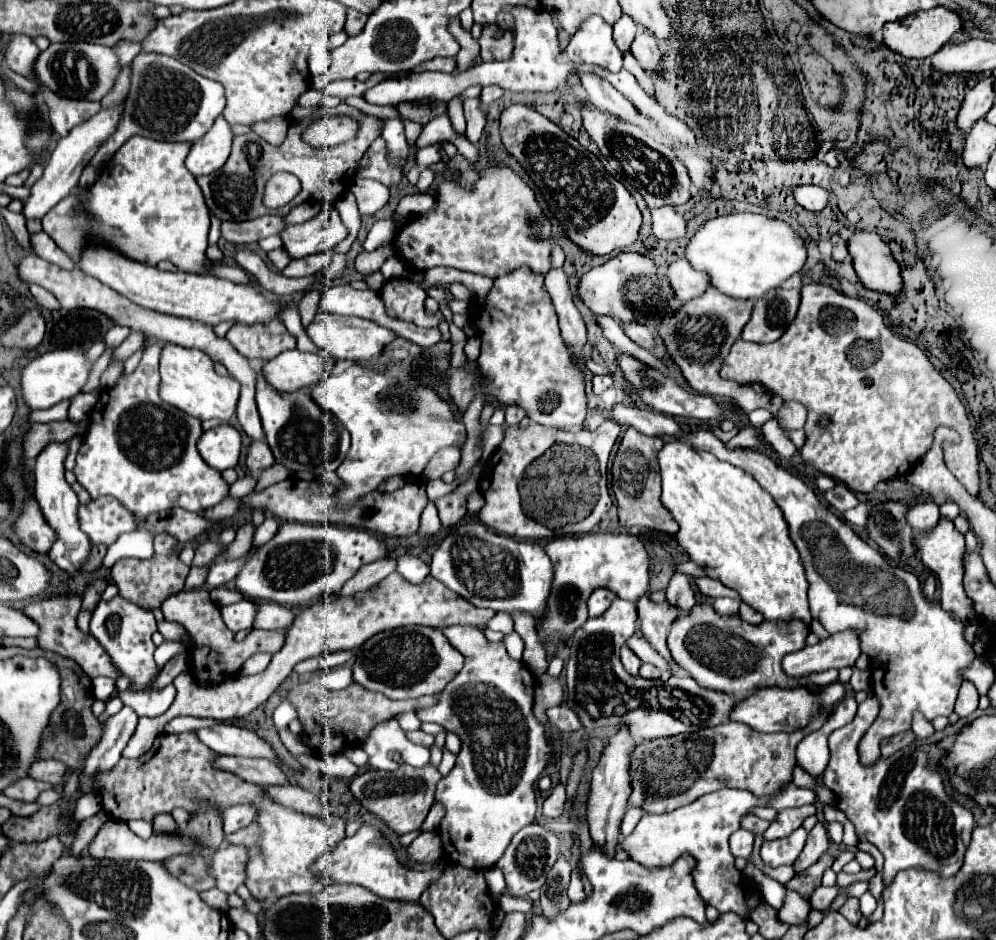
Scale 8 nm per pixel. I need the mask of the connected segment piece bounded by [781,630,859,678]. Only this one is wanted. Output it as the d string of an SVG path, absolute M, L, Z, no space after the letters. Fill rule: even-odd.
M845 630L829 636L815 646L805 646L799 652L791 652L783 658L781 666L791 678L801 678L813 672L825 672L827 668L853 666L859 658L859 638L853 630Z

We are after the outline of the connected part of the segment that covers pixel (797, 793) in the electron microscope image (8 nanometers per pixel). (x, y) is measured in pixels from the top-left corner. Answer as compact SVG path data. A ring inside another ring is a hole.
M789 782L783 788L783 792L779 790L779 794L771 794L767 798L759 798L749 790L723 788L695 800L693 804L681 806L669 814L659 814L659 816L645 814L637 822L633 834L625 838L621 846L629 852L631 860L647 868L669 866L681 854L689 852L697 860L697 866L693 868L693 878L695 878L695 888L699 890L699 896L705 900L705 904L715 906L721 914L735 912L741 914L743 920L749 920L747 916L749 908L745 904L745 892L743 892L743 876L735 868L735 856L729 850L729 836L735 830L739 830L741 818L747 816L753 808L775 808L779 812L785 808L797 808L813 802L815 802L815 792L809 788L795 786L793 782Z

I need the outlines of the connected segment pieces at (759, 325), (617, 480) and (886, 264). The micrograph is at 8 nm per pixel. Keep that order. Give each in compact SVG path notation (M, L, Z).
M769 290L763 298L755 300L751 320L743 328L741 338L749 342L775 342L783 336L785 328L795 320L799 310L799 290Z
M627 428L623 434L623 440L619 444L619 450L613 460L613 480L611 488L617 498L619 506L619 522L623 526L639 526L639 528L651 528L665 534L677 534L679 526L671 518L669 510L661 504L661 478L659 478L659 466L657 466L657 452L663 446L661 440L645 436L637 432L635 428Z
M853 230L847 240L847 250L853 258L853 268L861 282L871 288L891 296L897 296L903 288L901 270L891 256L889 246L875 232Z

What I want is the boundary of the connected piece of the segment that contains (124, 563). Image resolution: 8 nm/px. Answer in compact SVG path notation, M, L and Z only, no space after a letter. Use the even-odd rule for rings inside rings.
M159 534L155 538L155 554L149 560L137 560L137 558L123 558L117 560L115 566L111 568L111 578L115 586L119 588L119 594L131 602L141 602L145 610L155 610L161 608L167 596L173 596L175 592L183 590L185 578L189 574L189 566L179 562L179 550L177 550L175 538L167 534Z

